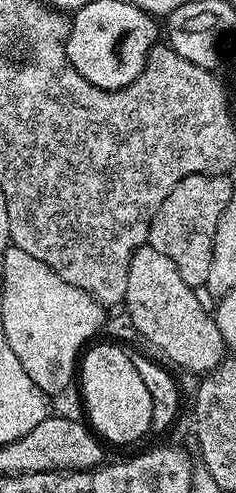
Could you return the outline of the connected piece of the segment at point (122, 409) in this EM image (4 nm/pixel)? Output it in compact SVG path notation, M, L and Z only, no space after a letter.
M94 345L82 354L81 368L77 373L78 384L83 384L86 420L104 442L131 445L152 432L153 399L149 399L149 390L145 388L137 367L133 367L130 352L126 353L119 345Z

